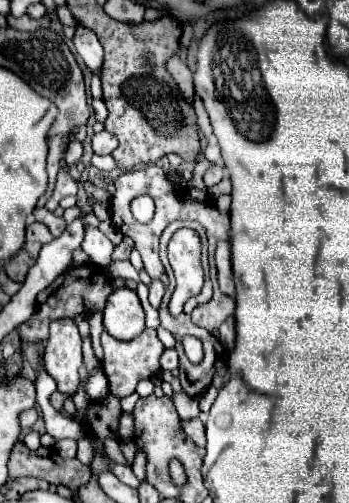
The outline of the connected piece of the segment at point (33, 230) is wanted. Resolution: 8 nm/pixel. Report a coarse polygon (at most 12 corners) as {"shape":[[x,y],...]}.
{"shape":[[34,221],[26,227],[26,245],[30,263],[36,261],[42,245],[50,243],[50,229]]}

